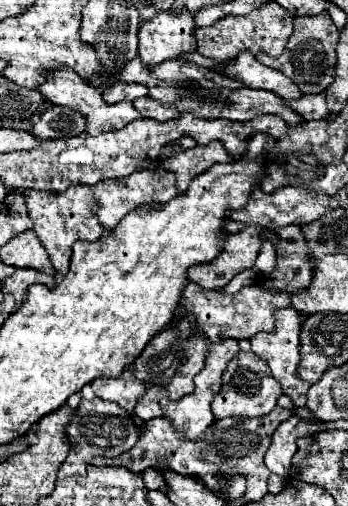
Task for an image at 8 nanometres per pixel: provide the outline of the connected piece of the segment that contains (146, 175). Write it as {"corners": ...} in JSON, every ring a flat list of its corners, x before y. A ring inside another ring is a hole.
{"corners":[[158,164,158,170,142,170,142,172,134,172,126,178,120,178,120,180,106,180,106,182,98,182,94,188,94,196,100,204,98,208,98,220,102,222,102,226,106,230,112,230,128,212,132,212,136,206,140,204,164,204,172,198,176,198,180,192,176,188,176,178,172,172,164,170,160,164],[108,184,118,184,120,190,106,190]]}

